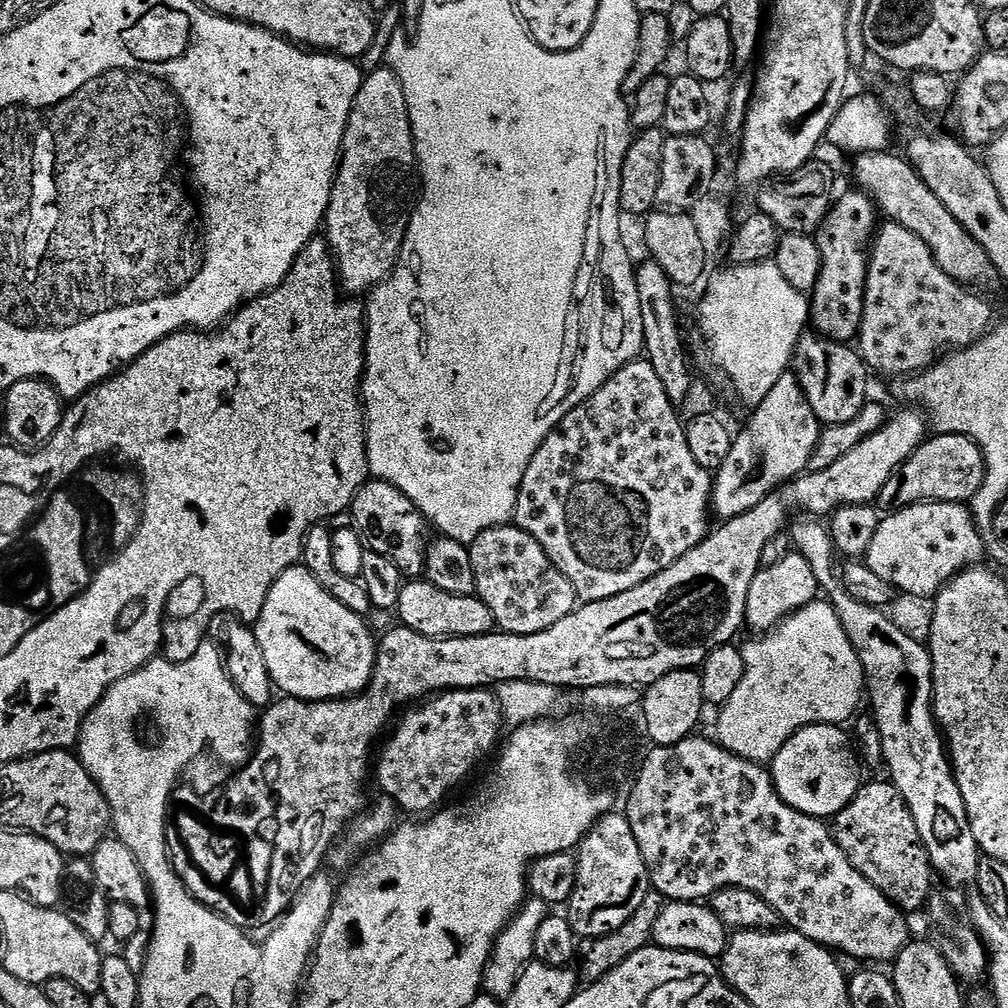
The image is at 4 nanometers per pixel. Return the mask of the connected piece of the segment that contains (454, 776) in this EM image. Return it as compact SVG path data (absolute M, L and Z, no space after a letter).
M463 688L439 693L423 706L409 707L399 717L398 723L379 749L374 780L380 783L384 791L381 793L401 809L404 807L408 812L424 812L420 814L435 813L447 801L444 799L492 751L497 751L503 728L506 728L506 721L500 697L495 691Z

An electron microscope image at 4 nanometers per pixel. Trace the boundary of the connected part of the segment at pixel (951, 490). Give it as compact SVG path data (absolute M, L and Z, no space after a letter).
M941 432L910 454L908 461L886 482L878 504L884 510L899 510L915 504L967 505L984 485L985 475L982 450L969 436Z

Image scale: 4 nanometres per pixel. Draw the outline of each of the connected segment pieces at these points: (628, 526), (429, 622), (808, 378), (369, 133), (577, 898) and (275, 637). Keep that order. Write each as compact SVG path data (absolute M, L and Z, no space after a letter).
M637 358L631 364L618 369L615 375L610 377L589 400L585 400L583 404L577 404L570 415L565 417L564 421L549 434L546 442L542 442L542 446L530 462L518 494L514 523L516 527L526 530L526 534L530 534L530 538L534 538L534 542L538 542L542 550L546 550L550 562L554 562L554 566L558 566L558 570L562 570L562 574L570 578L576 595L581 601L591 602L614 598L654 578L659 572L666 570L674 562L678 562L678 558L685 556L694 546L698 546L707 539L710 533L708 516L710 517L712 507L714 476L713 473L702 470L698 462L694 462L694 454L690 454L690 442L686 442L684 433L685 421L683 419L680 421L680 416L676 412L679 412L677 405L673 404L672 399L666 394L666 389L662 386L662 381L658 378L654 366L647 358Z
M426 578L405 583L395 611L400 612L399 623L403 627L434 638L470 638L490 634L496 628L496 619L494 614L490 614L490 606L486 606L479 596L446 594Z
M805 334L796 346L794 371L804 391L806 402L810 402L810 410L814 410L821 425L850 422L852 418L858 418L864 405L869 403L870 369L860 357L859 351L848 344L825 340L819 334Z
M387 66L371 69L365 75L362 86L358 90L358 98L354 98L354 106L350 110L350 118L346 126L344 135L344 151L340 153L340 166L336 170L336 185L332 187L332 197L328 203L328 214L326 217L326 239L332 249L332 254L336 258L338 269L338 283L345 293L360 294L356 292L371 293L372 289L377 288L379 284L391 276L392 271L396 268L396 262L400 259L400 251L404 245L404 239L408 233L408 227L412 221L414 211L414 201L418 196L418 165L416 162L416 147L414 146L414 134L410 126L410 110L406 110L406 94L402 90L402 82L398 74Z
M609 814L585 836L580 843L576 859L577 884L572 899L566 904L566 915L577 937L585 940L602 938L622 930L634 918L634 910L642 906L642 901L653 891L652 879L648 873L646 862L642 858L642 850L638 850L638 838L634 838L634 830L630 828L627 815Z
M297 566L286 570L274 582L274 586L270 590L270 594L266 598L266 606L262 606L262 614L254 622L254 631L258 638L258 644L262 646L262 654L266 657L266 666L270 670L270 678L272 683L285 697L293 700L339 700L349 696L355 696L364 691L368 687L368 683L372 681L372 671L376 668L376 650L378 647L377 637L372 637L372 632L367 628L365 617L354 614L350 610L346 610L346 606L342 606L342 602L338 602L338 598L334 598L327 592L318 582L318 578L314 578L314 574L310 574L310 570L303 566Z

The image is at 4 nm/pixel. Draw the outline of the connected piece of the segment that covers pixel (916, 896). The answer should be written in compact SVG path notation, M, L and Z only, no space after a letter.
M891 782L885 784L865 783L860 793L834 818L834 835L838 846L850 858L850 862L870 881L882 894L888 897L897 908L905 913L916 912L932 896L932 876L934 869L928 859L928 851L924 849L922 838L918 834L918 826L914 822L914 814L910 806L906 806L906 798Z

